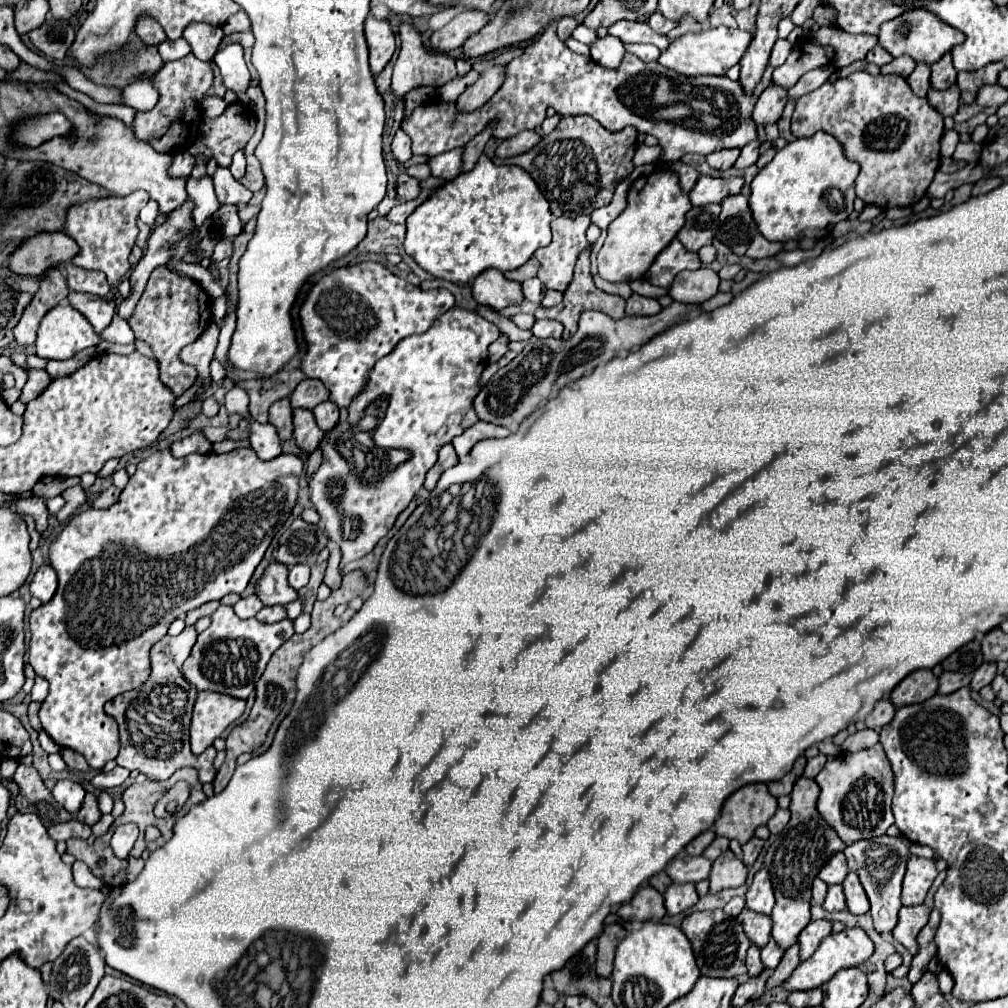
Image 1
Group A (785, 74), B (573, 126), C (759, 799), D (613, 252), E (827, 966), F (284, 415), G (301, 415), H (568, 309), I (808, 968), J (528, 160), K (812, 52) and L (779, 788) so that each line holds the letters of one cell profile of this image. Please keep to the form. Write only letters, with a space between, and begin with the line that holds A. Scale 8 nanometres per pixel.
A K
B J
C
D
E I
F
G
H
L

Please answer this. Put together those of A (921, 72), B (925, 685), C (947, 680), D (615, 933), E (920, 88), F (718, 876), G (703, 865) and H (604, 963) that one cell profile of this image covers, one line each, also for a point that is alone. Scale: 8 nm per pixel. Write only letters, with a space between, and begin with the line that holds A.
A E
B
C
D H
F
G

